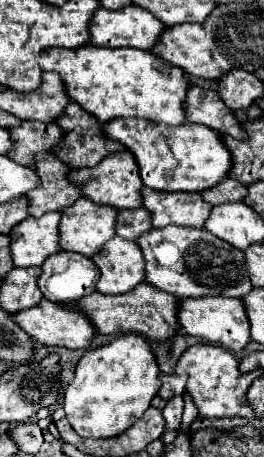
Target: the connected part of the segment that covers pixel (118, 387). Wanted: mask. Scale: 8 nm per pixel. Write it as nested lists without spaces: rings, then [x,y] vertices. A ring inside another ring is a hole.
[[[136,333],[120,335],[102,347],[88,349],[74,373],[74,381],[64,391],[64,411],[74,431],[82,437],[100,439],[124,433],[144,415],[160,389],[156,357],[148,341]]]

